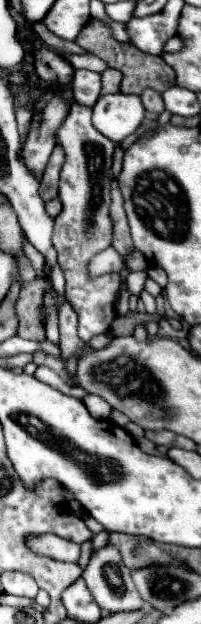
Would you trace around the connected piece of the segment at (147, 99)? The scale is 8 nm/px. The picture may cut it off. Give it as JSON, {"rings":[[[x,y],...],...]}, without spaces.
{"rings":[[[148,90],[140,98],[142,98],[142,104],[144,104],[144,108],[148,112],[154,112],[154,114],[162,114],[164,112],[164,104],[162,104],[162,96],[160,94],[154,94],[152,90]]]}

